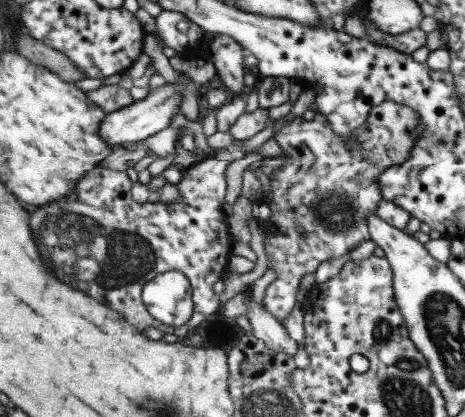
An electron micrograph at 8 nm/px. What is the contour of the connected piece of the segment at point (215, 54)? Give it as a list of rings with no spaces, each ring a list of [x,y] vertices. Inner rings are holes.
[[[213,33],[213,35],[208,47],[211,49],[212,61],[216,67],[218,77],[235,96],[240,95],[246,90],[245,81],[243,81],[243,75],[247,72],[247,69],[243,67],[243,63],[245,63],[245,47],[233,38],[231,34]]]

